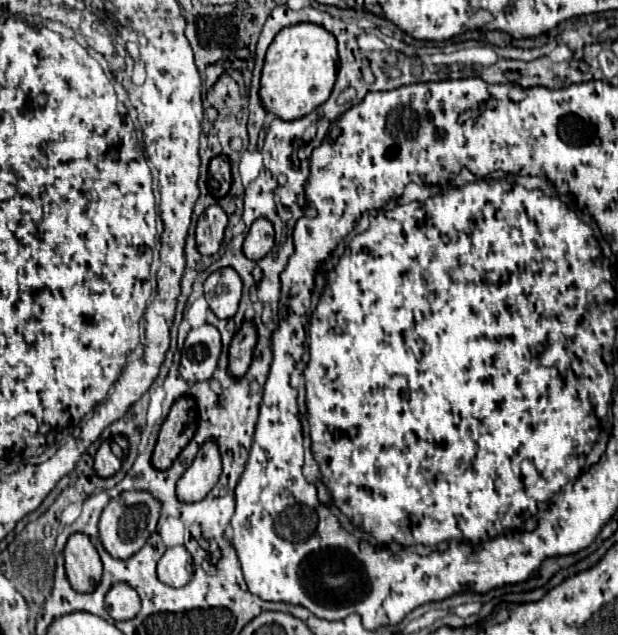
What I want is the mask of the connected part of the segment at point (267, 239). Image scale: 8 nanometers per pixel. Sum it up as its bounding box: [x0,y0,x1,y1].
[244,218,274,260]

